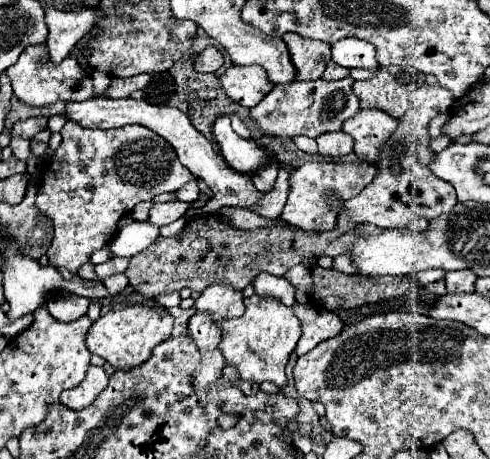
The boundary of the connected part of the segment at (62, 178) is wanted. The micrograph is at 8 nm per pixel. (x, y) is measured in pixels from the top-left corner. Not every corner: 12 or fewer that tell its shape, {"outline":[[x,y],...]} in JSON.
{"outline":[[67,121],[35,205],[77,269],[191,173],[139,125]]}

